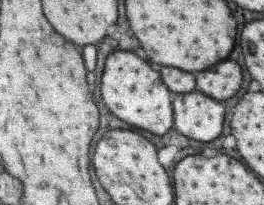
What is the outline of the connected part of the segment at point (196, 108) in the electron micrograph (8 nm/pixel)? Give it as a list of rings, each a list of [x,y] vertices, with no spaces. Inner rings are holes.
[[[175,94],[173,124],[185,136],[199,142],[209,142],[221,134],[223,104],[199,94]]]

